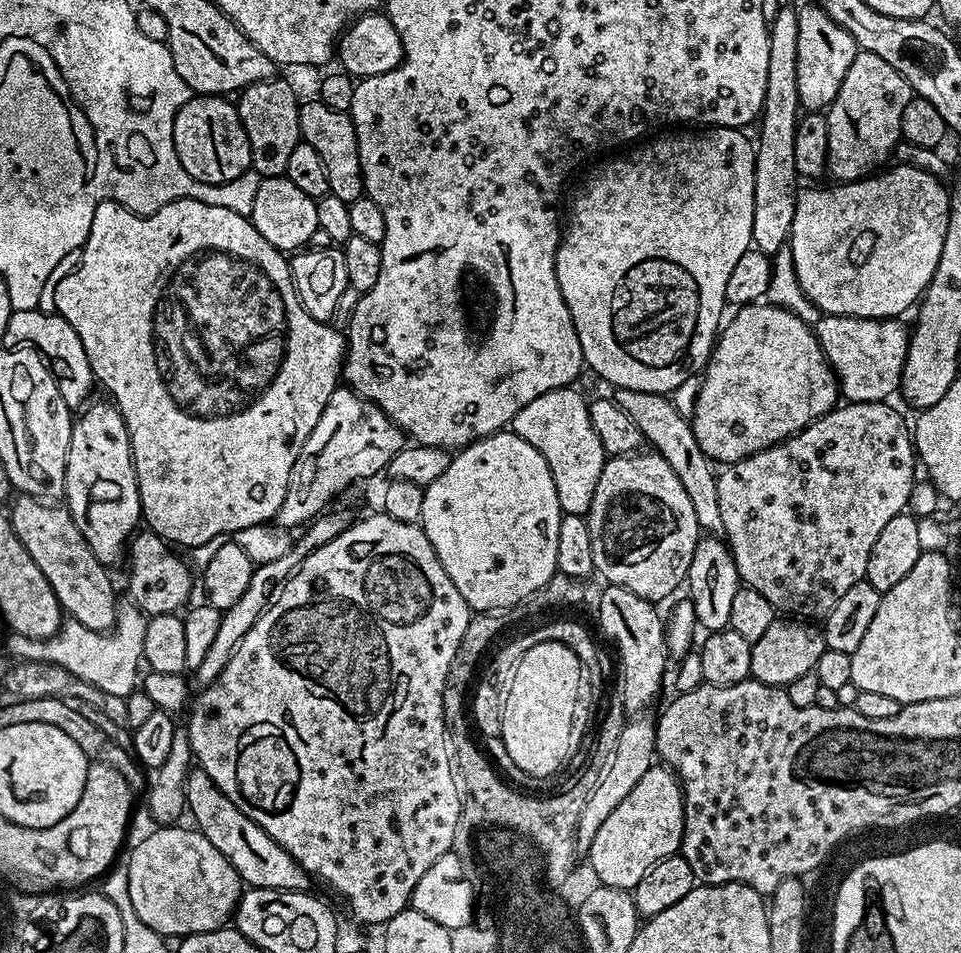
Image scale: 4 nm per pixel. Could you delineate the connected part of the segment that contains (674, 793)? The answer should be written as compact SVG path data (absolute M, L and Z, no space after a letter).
M653 766L642 774L638 786L618 802L618 807L602 822L586 853L590 871L598 874L605 888L634 889L658 862L680 852L684 833L684 791L675 772L667 766Z

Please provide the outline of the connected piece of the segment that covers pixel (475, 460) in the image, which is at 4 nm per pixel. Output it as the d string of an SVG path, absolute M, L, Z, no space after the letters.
M501 430L492 436L483 436L481 440L475 440L468 447L459 449L452 456L450 466L446 466L442 478L434 478L434 482L430 482L423 491L422 510L418 523L423 528L426 538L430 538L430 546L434 546L434 554L438 554L438 562L442 562L442 570L450 574L450 582L458 586L458 594L462 594L462 598L473 613L508 610L504 608L512 608L515 604L530 599L535 592L540 592L543 588L545 591L551 585L552 578L558 571L556 566L558 526L562 513L558 502L558 490L554 490L554 478L550 474L550 466L546 458L542 458L542 454L538 454L538 450L534 450L534 446L526 442L526 438L511 430Z

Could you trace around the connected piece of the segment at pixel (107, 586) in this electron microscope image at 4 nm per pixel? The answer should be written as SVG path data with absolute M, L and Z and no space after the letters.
M27 494L17 495L12 502L12 525L34 562L38 562L42 574L46 574L46 582L50 582L61 609L67 615L69 612L75 623L90 630L112 631L118 615L116 588L108 577L109 569L96 557L94 550L90 550L67 507Z

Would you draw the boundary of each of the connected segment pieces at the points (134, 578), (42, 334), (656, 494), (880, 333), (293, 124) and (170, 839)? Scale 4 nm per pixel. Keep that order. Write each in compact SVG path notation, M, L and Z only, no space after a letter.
M140 530L133 535L126 552L128 592L132 595L131 603L145 616L151 618L162 614L176 614L189 603L188 595L192 592L194 572L189 561L179 554L181 555L179 551L170 547L167 540L151 530Z
M22 310L13 312L10 326L6 326L6 338L3 343L8 346L31 346L44 357L44 363L52 372L58 390L73 410L80 410L89 403L92 388L96 384L96 375L90 370L90 358L86 358L86 346L82 346L82 338L55 311Z
M655 451L611 457L604 465L602 478L598 478L598 486L594 486L594 498L586 519L590 526L590 542L594 542L594 569L605 576L608 584L617 584L642 598L661 602L687 581L690 558L694 558L694 546L702 533L694 515L694 505L678 474L674 474L670 462Z
M821 315L820 321L814 326L818 342L822 346L824 356L828 359L836 374L838 392L845 401L853 404L878 404L887 401L888 396L896 396L900 379L903 377L903 364L907 360L909 329L900 325L899 319L871 320L870 318L854 318L853 316Z
M281 78L254 82L249 88L239 93L240 100L235 101L238 114L242 118L242 126L246 130L246 138L250 138L250 154L252 155L251 171L258 173L262 178L265 176L282 176L286 173L286 162L290 162L290 154L294 146L302 143L300 139L300 113L301 101L296 100L296 92Z
M156 826L132 848L126 867L134 914L159 936L193 936L225 927L242 895L239 874L195 827Z

